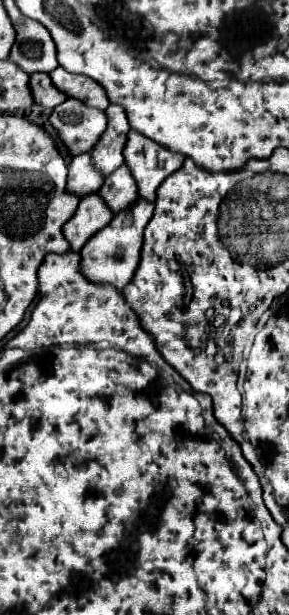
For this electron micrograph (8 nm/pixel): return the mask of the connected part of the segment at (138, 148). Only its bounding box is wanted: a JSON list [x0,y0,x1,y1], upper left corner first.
[124,131,184,201]

